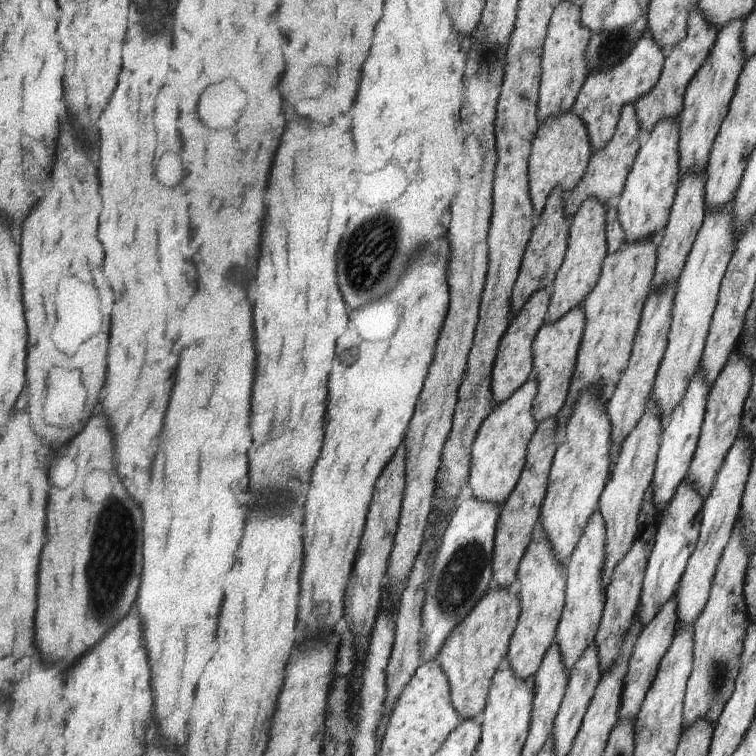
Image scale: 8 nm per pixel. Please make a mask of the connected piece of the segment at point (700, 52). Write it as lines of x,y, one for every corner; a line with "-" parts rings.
696,8
688,14
686,25
685,36
681,42
677,42
670,51
666,51
657,84
645,96
641,96
632,104
639,130
651,132
656,122
665,120
665,118
677,118
683,106
685,87
689,84
689,80
695,76
697,70
701,68
701,64
709,56
709,50
715,44
715,28
705,22
705,18

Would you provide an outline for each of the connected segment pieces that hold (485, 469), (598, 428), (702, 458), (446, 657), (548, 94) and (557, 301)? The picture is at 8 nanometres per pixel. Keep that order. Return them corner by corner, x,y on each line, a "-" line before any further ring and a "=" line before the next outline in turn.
531,375
507,401
492,407
492,412
481,421
479,432
472,444
471,468
468,470
467,485
473,498
492,502
500,507
511,496
524,470
527,443
536,429
536,422
531,414
535,394
537,384
=
589,388
577,396
569,420
555,436
555,452
547,476
547,488
539,510
539,524
551,546
553,558
563,566
571,556
576,542
608,481
609,472
609,418
603,402
599,402
597,390
=
733,349
729,354
729,358
727,358
727,362
725,362
725,366
723,366
723,370
719,372
715,382
710,386
697,444
691,462
689,462
687,474
685,474
685,482
691,484
693,490
702,499
709,496
713,478
721,468
727,450
731,448
740,431
741,408
743,408
743,400
747,398
747,392
749,392
749,386
751,386
753,368
751,362
739,350
=
492,585
473,606
472,612
453,630
437,656
437,661
452,683
452,703
461,714
462,721
478,718
483,712
492,677
501,664
503,654
507,652
507,642
510,641
509,636
512,636
511,632
516,628
519,616
520,599
517,598
514,587
504,589
=
554,2
541,47
541,74
536,102
538,123
543,122
545,118
570,111
587,75
585,56
583,56
587,42
589,42
589,30
581,26
579,22
579,7
575,6
573,2
=
587,198
581,203
577,212
569,218
567,248
563,262
557,270
551,287
546,308
546,323
553,324
565,316
569,310
581,307
582,300
595,286
600,273
601,261
608,253
605,242
605,210
607,206
599,204
593,198

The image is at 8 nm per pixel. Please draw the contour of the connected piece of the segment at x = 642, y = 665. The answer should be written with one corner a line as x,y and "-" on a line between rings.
675,595
673,598
669,598
655,614
655,618
641,629
637,636
637,640
633,644
633,650
629,654
629,662
625,668
625,676
621,678
621,700
619,700
619,710
617,710
617,720
634,720
641,702
649,686
653,682
656,675
657,665
661,660
661,657
665,654
665,651
669,648
671,641
674,637
675,631

